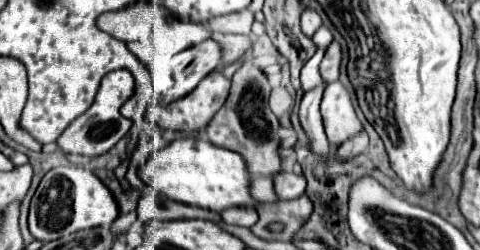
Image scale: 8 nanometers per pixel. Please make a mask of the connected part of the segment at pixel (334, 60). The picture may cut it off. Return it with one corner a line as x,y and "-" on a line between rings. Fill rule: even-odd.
331,43
325,51
321,65
319,65
319,73
325,83
339,79
339,65
341,65
341,47
337,43

